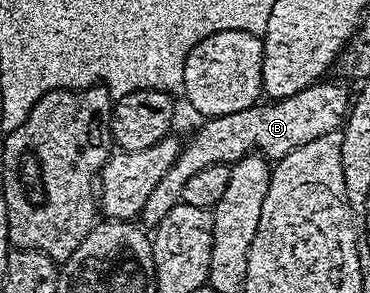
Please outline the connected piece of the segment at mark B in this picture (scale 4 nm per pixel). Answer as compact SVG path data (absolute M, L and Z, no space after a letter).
M325 82L312 83L307 89L286 99L265 101L239 113L206 118L202 122L205 124L190 137L189 143L187 139L182 146L175 165L171 165L171 169L167 169L167 173L155 185L155 189L151 189L141 209L140 222L146 228L156 228L157 224L163 221L163 217L167 217L167 213L179 202L181 190L183 185L187 185L188 178L199 173L199 169L205 169L207 165L232 165L250 153L260 153L266 159L276 161L287 153L307 145L307 141L315 141L323 135L336 132L344 124L351 110L351 91L349 95L348 89L345 88L348 86L344 82Z

